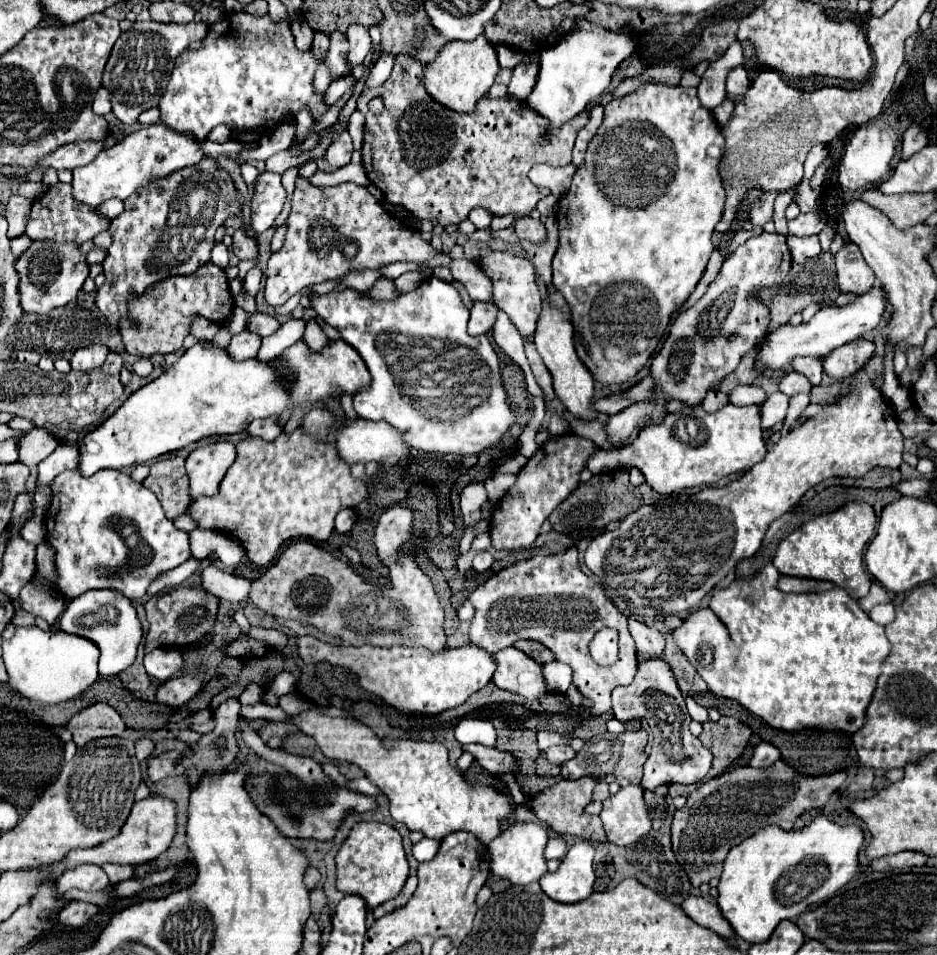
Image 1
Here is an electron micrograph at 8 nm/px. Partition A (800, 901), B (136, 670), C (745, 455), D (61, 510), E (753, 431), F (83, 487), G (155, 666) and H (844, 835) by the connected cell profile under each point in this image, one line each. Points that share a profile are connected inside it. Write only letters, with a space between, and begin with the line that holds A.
A H
B
C E
D F
G

